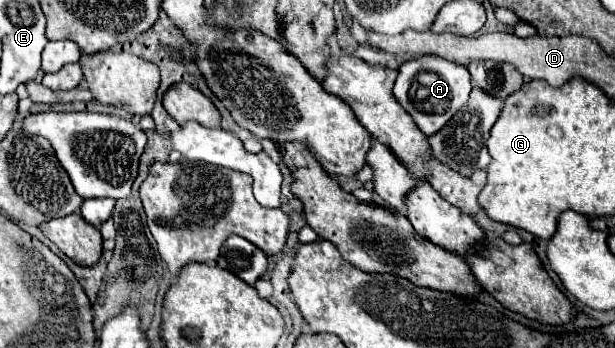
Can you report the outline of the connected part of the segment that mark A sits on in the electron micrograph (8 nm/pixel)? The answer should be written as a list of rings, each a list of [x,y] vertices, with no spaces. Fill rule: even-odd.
[[[424,56],[404,62],[398,68],[398,78],[394,84],[396,100],[414,118],[426,136],[436,134],[444,124],[452,120],[452,116],[468,102],[470,90],[470,72],[464,66],[452,64],[450,60],[438,56]]]

